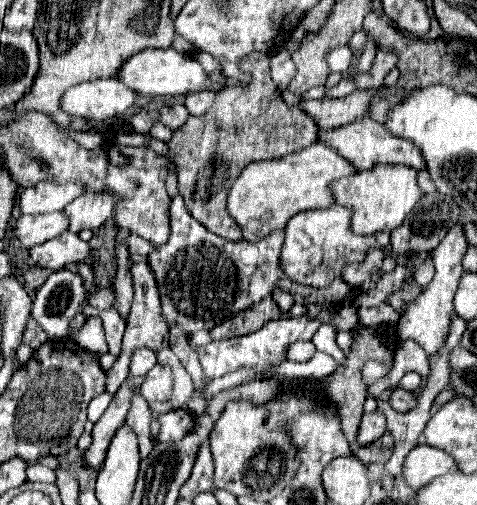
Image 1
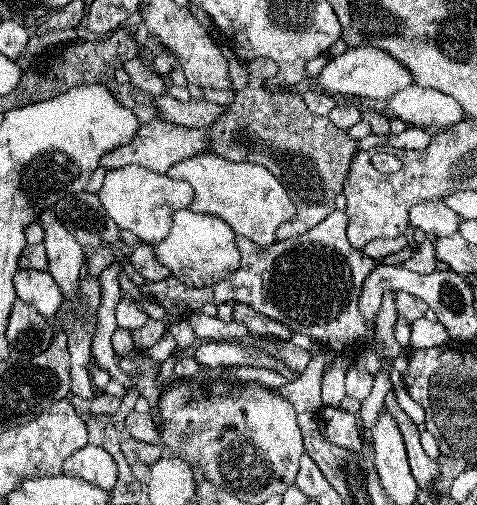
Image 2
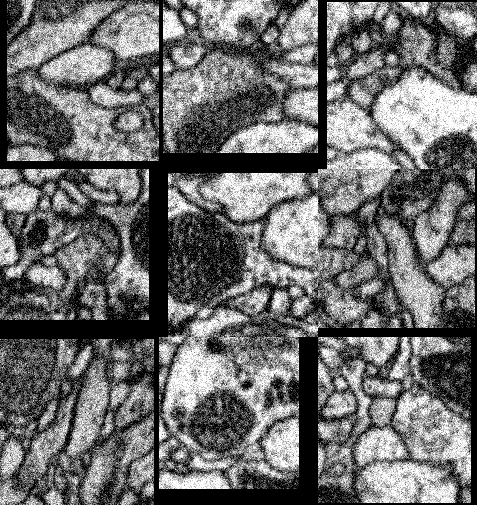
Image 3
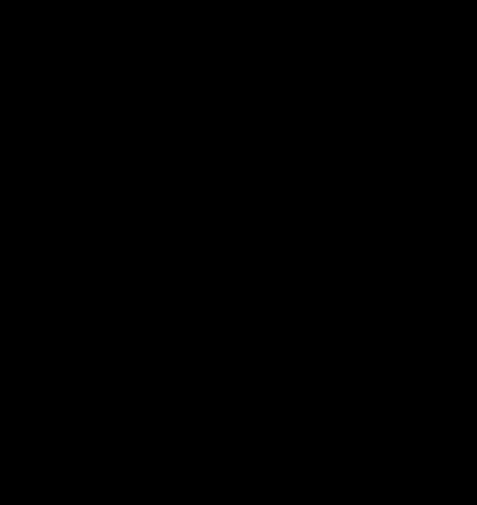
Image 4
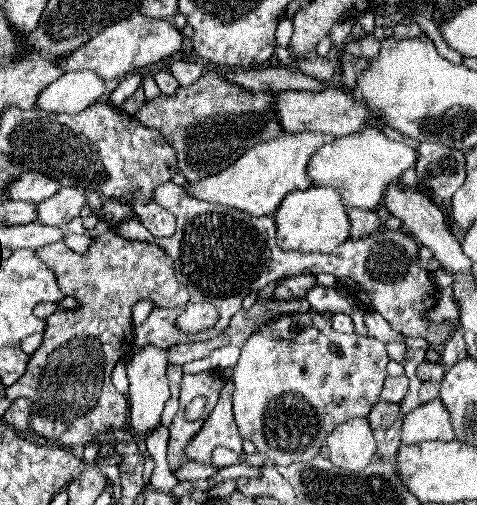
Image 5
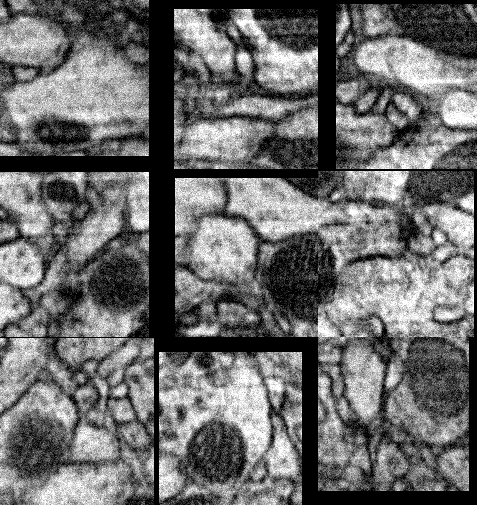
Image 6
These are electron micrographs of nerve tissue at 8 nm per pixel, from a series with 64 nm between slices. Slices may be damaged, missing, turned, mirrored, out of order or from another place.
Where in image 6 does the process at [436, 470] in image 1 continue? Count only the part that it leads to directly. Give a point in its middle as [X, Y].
[90, 442]

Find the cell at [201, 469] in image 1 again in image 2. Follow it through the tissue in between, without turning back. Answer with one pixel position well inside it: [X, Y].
[311, 484]

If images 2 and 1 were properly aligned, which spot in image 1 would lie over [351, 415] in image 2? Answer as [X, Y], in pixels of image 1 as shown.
[162, 412]

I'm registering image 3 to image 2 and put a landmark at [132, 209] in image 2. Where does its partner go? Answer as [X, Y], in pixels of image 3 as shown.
[365, 183]

